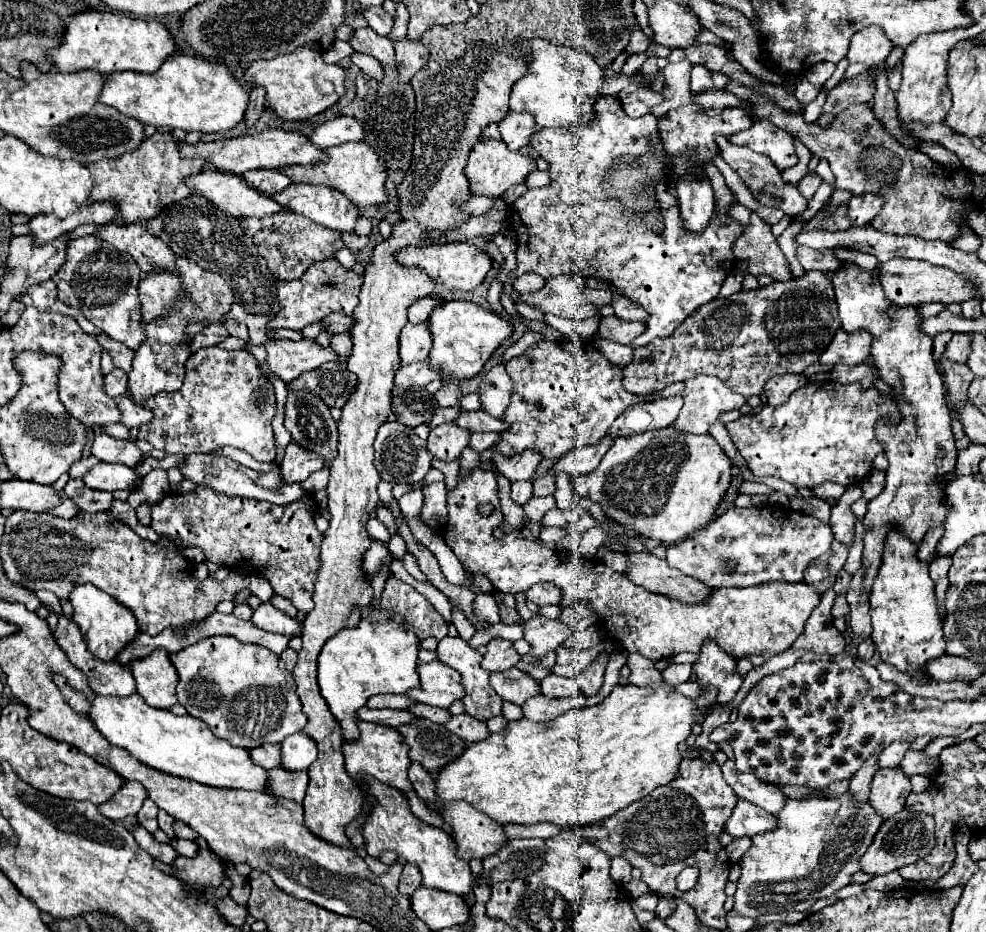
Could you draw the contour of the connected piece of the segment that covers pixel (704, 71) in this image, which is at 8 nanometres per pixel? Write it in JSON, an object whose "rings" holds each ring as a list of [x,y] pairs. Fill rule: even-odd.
{"rings":[[[694,66],[691,72],[691,93],[693,95],[714,87],[710,70],[704,66]]]}

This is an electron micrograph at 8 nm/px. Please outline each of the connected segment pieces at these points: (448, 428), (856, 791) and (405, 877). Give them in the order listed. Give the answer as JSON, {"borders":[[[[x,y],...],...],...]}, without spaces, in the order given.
{"borders":[[[[444,422],[430,430],[428,436],[428,450],[434,458],[440,460],[456,460],[460,452],[468,446],[470,432],[464,432],[464,428],[456,426],[456,422]]],[[[878,748],[864,764],[862,768],[852,776],[852,782],[850,782],[850,790],[852,790],[852,796],[858,800],[858,802],[866,802],[868,800],[868,792],[870,792],[870,782],[872,782],[872,776],[876,774],[876,756],[880,756],[882,748]]],[[[406,864],[404,872],[402,872],[402,880],[400,880],[398,890],[402,894],[406,894],[406,896],[412,896],[418,886],[422,886],[420,884],[420,870],[414,864]]]]}

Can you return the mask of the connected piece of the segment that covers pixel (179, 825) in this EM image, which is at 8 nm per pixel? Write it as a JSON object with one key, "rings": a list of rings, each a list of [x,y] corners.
{"rings":[[[174,820],[172,826],[176,830],[176,838],[186,838],[186,840],[192,840],[192,842],[198,840],[198,832],[194,832],[192,828],[188,828],[188,824],[184,824],[180,820]]]}

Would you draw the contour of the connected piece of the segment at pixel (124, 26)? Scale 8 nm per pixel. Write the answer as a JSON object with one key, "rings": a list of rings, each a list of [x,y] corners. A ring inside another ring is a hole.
{"rings":[[[88,10],[72,18],[62,38],[62,46],[50,50],[48,56],[58,72],[78,72],[92,68],[102,74],[124,72],[124,70],[152,74],[174,52],[176,44],[172,34],[166,30],[164,24],[156,20],[142,20],[120,12]]]}

